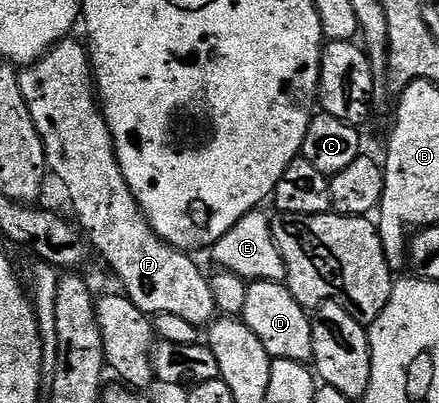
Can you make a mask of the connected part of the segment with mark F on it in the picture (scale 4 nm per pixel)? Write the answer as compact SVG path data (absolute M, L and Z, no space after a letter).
M72 40L59 41L44 56L19 70L22 99L26 107L30 107L34 127L38 127L38 135L48 156L51 176L53 173L64 184L64 189L72 200L72 209L76 212L75 224L84 234L89 246L95 252L97 249L101 259L116 272L123 296L128 297L146 314L179 315L191 325L207 326L218 313L214 295L210 291L210 280L206 273L204 277L203 271L188 258L191 256L185 250L167 245L145 221L144 214L137 207L132 192L120 173L116 155L112 152L112 139L108 136L108 124L104 122L104 114L98 104L92 62L87 48L81 42L79 45Z

